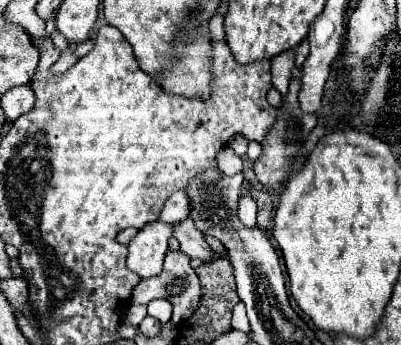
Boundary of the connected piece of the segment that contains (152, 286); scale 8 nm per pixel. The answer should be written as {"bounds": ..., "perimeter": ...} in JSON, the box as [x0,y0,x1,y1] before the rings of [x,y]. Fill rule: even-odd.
{"bounds":[131,250,201,324],"perimeter":[[[169,250],[165,256],[165,266],[163,272],[159,276],[153,276],[149,280],[141,280],[133,292],[131,292],[131,302],[133,304],[149,304],[155,298],[165,298],[173,304],[173,324],[179,324],[181,320],[189,318],[191,312],[195,312],[195,308],[199,306],[199,296],[201,296],[201,286],[199,286],[199,278],[195,274],[195,270],[189,264],[189,256],[181,254],[179,250]]]}

